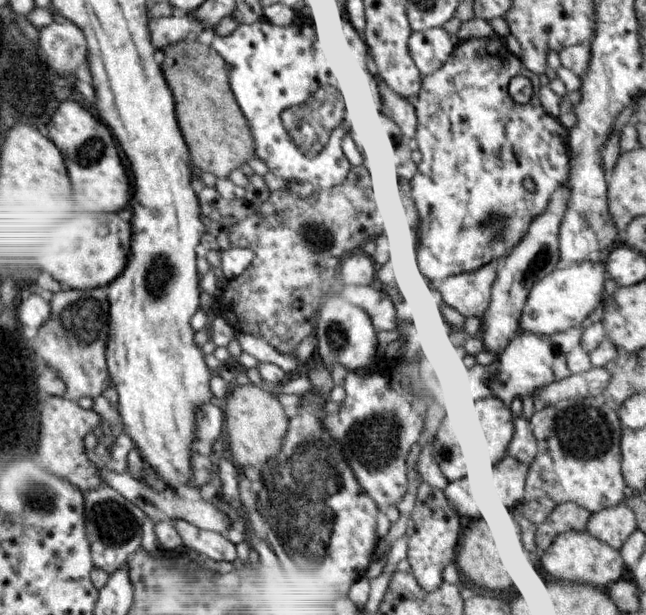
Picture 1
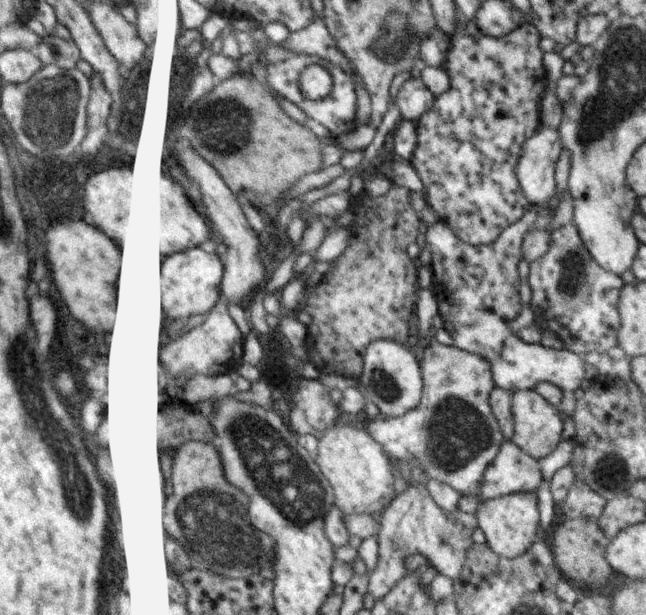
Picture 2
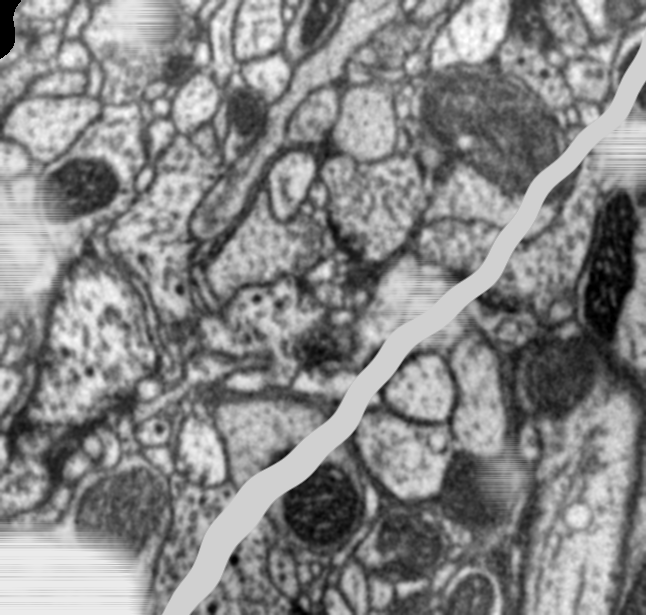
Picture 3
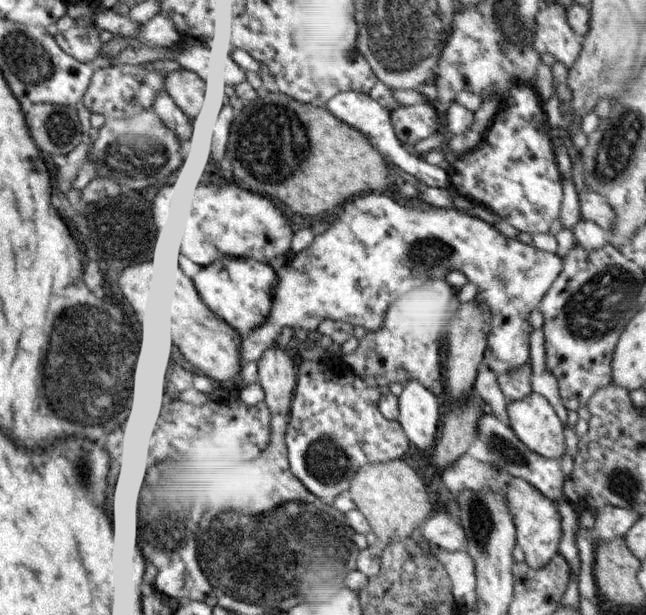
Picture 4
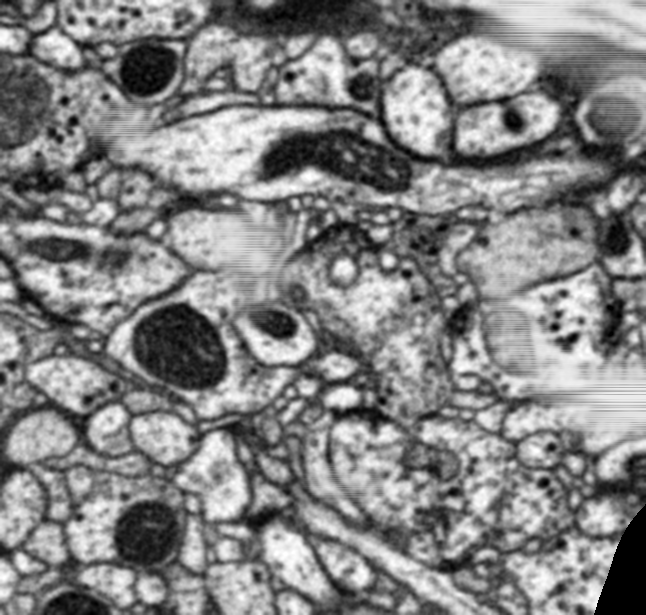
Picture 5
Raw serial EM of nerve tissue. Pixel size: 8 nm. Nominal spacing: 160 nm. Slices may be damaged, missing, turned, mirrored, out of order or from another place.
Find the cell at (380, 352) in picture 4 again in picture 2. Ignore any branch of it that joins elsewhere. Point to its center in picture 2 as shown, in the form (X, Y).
(369, 294)

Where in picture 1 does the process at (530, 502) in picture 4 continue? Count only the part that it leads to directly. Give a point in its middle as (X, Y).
(432, 538)

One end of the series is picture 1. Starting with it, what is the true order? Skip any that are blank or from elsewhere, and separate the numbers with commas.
1, 5, 2, 3, 4

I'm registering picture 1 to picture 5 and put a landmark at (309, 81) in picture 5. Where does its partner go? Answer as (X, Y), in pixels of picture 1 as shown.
(93, 368)

